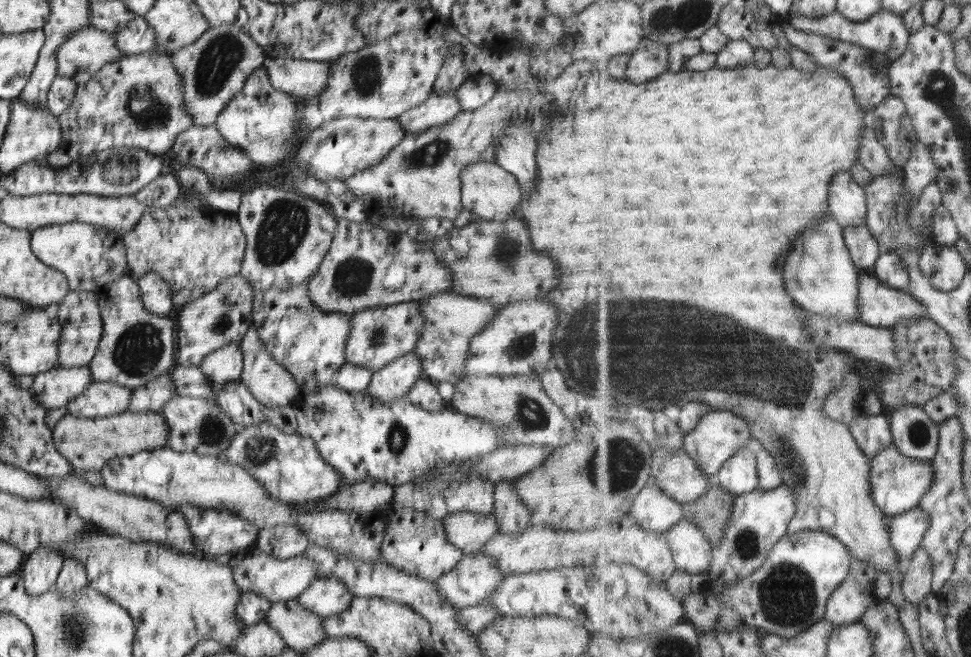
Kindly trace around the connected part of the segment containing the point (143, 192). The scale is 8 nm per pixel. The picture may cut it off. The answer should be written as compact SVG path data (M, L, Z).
M172 171L160 175L134 195L141 203L148 205L150 209L162 209L178 202L179 194L180 187L177 175L175 171Z

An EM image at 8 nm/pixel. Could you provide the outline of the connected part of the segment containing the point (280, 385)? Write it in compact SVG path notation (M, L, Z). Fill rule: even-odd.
M250 326L241 340L241 347L244 353L244 367L242 367L241 381L249 388L254 398L264 406L275 408L295 407L300 394L299 386L294 376L282 368L274 358L270 358L267 348L261 342L257 328Z

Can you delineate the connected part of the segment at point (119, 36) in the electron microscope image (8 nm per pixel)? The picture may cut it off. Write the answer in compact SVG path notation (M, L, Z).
M143 16L130 20L124 29L114 34L116 46L126 55L150 53L155 50L155 33Z

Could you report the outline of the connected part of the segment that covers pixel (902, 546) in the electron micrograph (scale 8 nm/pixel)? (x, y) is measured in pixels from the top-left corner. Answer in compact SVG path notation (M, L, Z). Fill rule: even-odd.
M920 505L892 518L893 541L902 553L903 562L912 560L915 552L924 547L926 535L932 529L932 515Z

